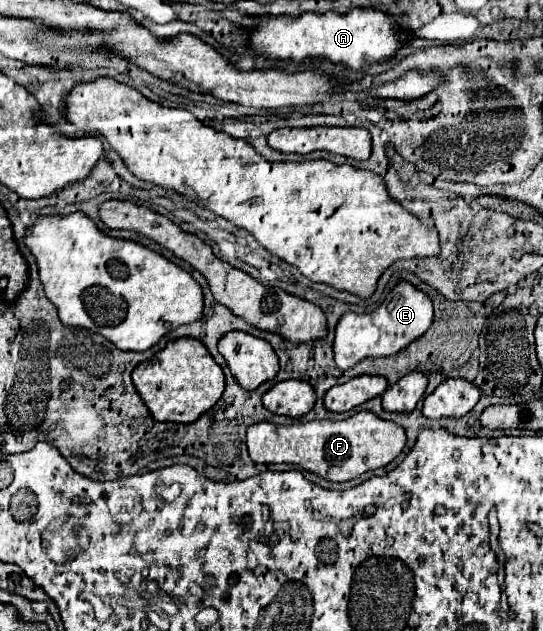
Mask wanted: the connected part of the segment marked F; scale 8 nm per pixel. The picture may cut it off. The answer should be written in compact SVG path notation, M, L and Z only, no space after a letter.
M359 411L345 421L307 421L293 425L255 423L247 429L247 449L255 463L293 463L329 481L349 481L389 465L405 447L405 429L383 421L371 411Z

